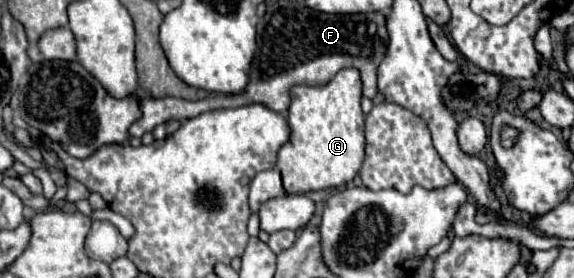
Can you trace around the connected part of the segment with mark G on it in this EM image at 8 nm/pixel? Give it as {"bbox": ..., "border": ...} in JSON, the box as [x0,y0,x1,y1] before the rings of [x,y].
{"bbox":[277,67,365,193],"border":[[[353,67],[341,69],[327,85],[293,87],[291,107],[289,107],[291,139],[277,153],[277,169],[281,171],[285,191],[287,193],[309,193],[309,191],[321,191],[321,189],[351,183],[363,163],[363,147],[365,147],[363,121],[365,121],[365,115],[361,111],[361,77],[359,77],[359,71],[355,71]]]}

